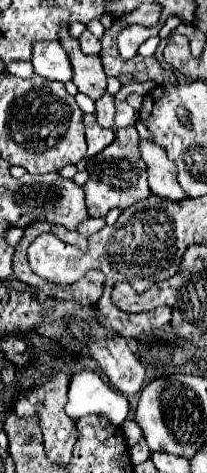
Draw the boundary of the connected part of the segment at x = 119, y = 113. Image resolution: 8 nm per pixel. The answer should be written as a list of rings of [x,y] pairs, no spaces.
[[[122,102],[120,106],[116,106],[116,128],[126,128],[126,126],[132,126],[134,122],[136,122],[136,110],[130,106],[130,104],[126,104],[126,102]]]

